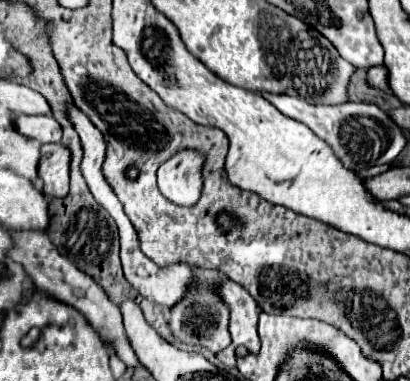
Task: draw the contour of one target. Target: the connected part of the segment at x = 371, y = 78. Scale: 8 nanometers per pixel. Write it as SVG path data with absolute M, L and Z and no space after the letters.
M374 67L368 71L368 83L372 83L378 89L388 89L388 79L386 79L386 69L384 67Z

